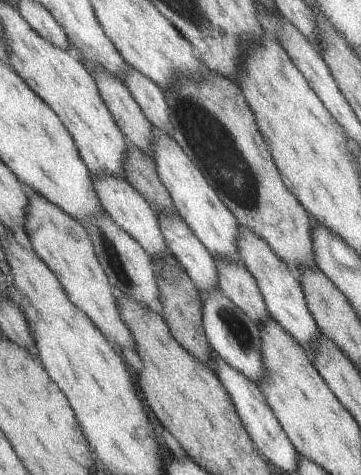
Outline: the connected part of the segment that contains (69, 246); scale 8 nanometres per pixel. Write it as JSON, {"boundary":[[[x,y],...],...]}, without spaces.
{"boundary":[[[28,192],[28,205],[26,206],[26,217],[24,220],[24,230],[29,238],[29,242],[31,243],[32,250],[34,253],[55,273],[55,276],[58,278],[60,285],[63,287],[65,294],[69,297],[69,300],[77,306],[79,310],[82,310],[83,313],[87,315],[87,318],[91,319],[91,322],[101,331],[103,334],[107,334],[107,336],[111,336],[111,342],[115,344],[115,349],[120,348],[129,348],[129,350],[134,350],[134,340],[132,339],[131,333],[127,328],[127,325],[123,322],[123,319],[120,317],[120,312],[118,311],[118,302],[117,296],[114,292],[112,286],[109,284],[107,275],[103,270],[103,267],[100,265],[98,261],[97,255],[94,251],[94,246],[92,245],[91,239],[87,234],[86,228],[81,224],[76,218],[73,218],[70,214],[67,214],[65,211],[62,211],[58,206],[55,206],[52,202],[49,202],[46,198],[43,198],[40,194],[35,194],[33,192]]]}

